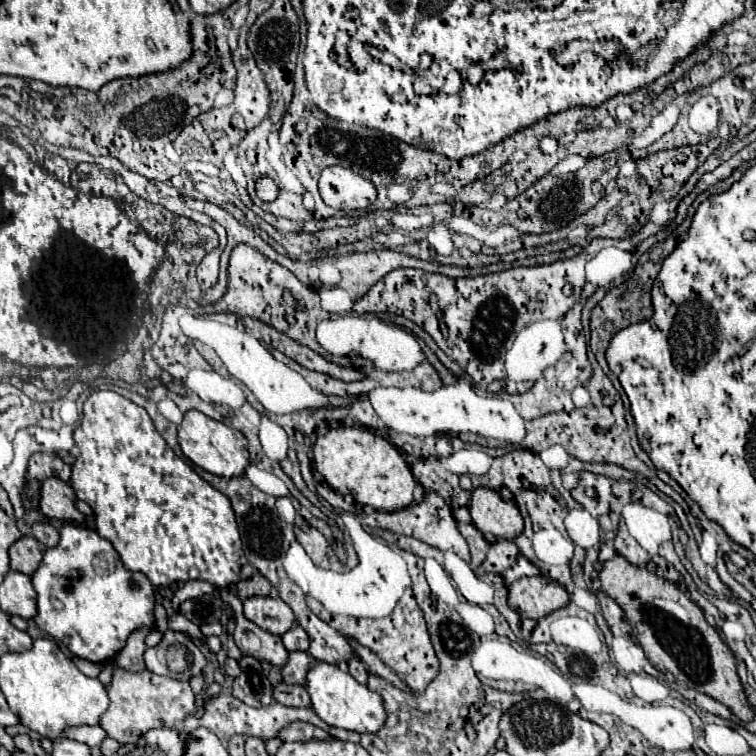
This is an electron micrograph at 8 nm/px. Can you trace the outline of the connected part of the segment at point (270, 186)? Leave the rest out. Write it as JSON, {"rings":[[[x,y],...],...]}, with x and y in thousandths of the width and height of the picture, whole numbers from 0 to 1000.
{"rings":[[[358,235],[340,238],[340,257],[345,265],[364,265],[366,262],[366,243]]]}

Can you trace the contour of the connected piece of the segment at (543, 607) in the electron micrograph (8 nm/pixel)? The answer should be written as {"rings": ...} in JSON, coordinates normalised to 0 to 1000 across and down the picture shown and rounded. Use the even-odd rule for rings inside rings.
{"rings":[[[713,759],[705,765],[687,765],[673,772],[671,796],[679,807],[687,807],[692,815],[713,820],[726,810],[750,802],[753,786],[742,772]]]}

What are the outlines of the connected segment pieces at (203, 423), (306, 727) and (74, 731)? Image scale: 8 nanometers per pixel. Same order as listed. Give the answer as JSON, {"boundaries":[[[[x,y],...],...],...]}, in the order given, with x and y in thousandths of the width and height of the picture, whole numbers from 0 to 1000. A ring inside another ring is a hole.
{"boundaries":[[[[250,542],[245,545],[242,558],[234,563],[234,578],[242,601],[263,619],[295,630],[295,632],[308,632],[321,627],[324,616],[331,614],[329,598],[327,595],[327,581],[319,571],[310,570],[295,558],[287,558],[263,542]]],[[[385,955],[385,960],[377,960],[366,976],[372,981],[388,981],[388,979],[411,979],[411,976],[422,976],[422,979],[430,979],[435,976],[433,968],[427,968],[425,963],[414,960],[414,958],[406,958],[406,955]]],[[[99,960],[99,963],[83,966],[83,974],[118,987],[131,987],[139,979],[139,966],[131,960]]]]}

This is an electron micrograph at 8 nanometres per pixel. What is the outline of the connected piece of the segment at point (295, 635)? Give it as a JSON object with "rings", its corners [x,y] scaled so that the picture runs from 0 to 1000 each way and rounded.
{"rings":[[[388,828],[382,836],[377,836],[374,841],[374,852],[377,852],[377,857],[382,860],[382,862],[388,862],[388,860],[401,860],[401,862],[406,862],[409,860],[409,841],[406,841],[406,836],[398,831],[398,828]]]}

